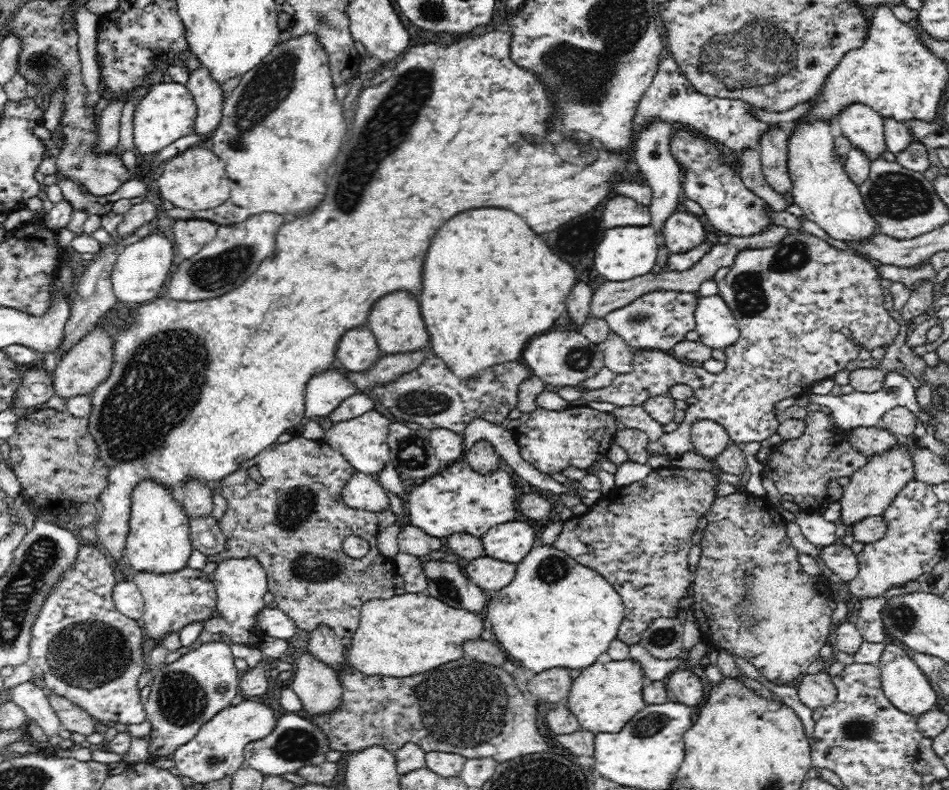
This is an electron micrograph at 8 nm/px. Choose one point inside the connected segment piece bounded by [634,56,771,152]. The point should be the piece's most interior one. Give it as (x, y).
(671, 96)

